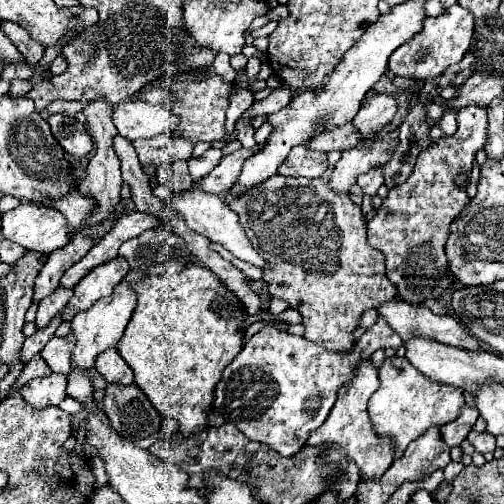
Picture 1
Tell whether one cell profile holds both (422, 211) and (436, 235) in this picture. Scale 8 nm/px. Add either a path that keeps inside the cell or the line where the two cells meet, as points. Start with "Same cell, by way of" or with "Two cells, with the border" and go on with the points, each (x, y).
Same cell, by way of (424, 226)

